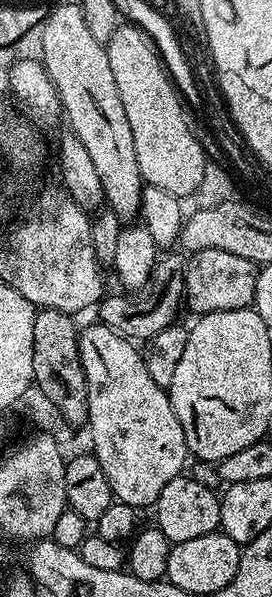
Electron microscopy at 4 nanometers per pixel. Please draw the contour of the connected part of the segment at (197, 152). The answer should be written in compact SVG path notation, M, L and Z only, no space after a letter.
M122 23L114 31L114 35L110 35L106 48L110 59L110 72L114 75L114 83L118 83L118 96L121 97L122 107L126 110L130 132L134 134L134 155L138 155L140 178L145 185L162 188L176 198L191 198L202 183L206 158L199 136L195 132L192 134L192 129L184 118L185 106L182 104L181 95L164 68L163 59L155 43L139 26Z

